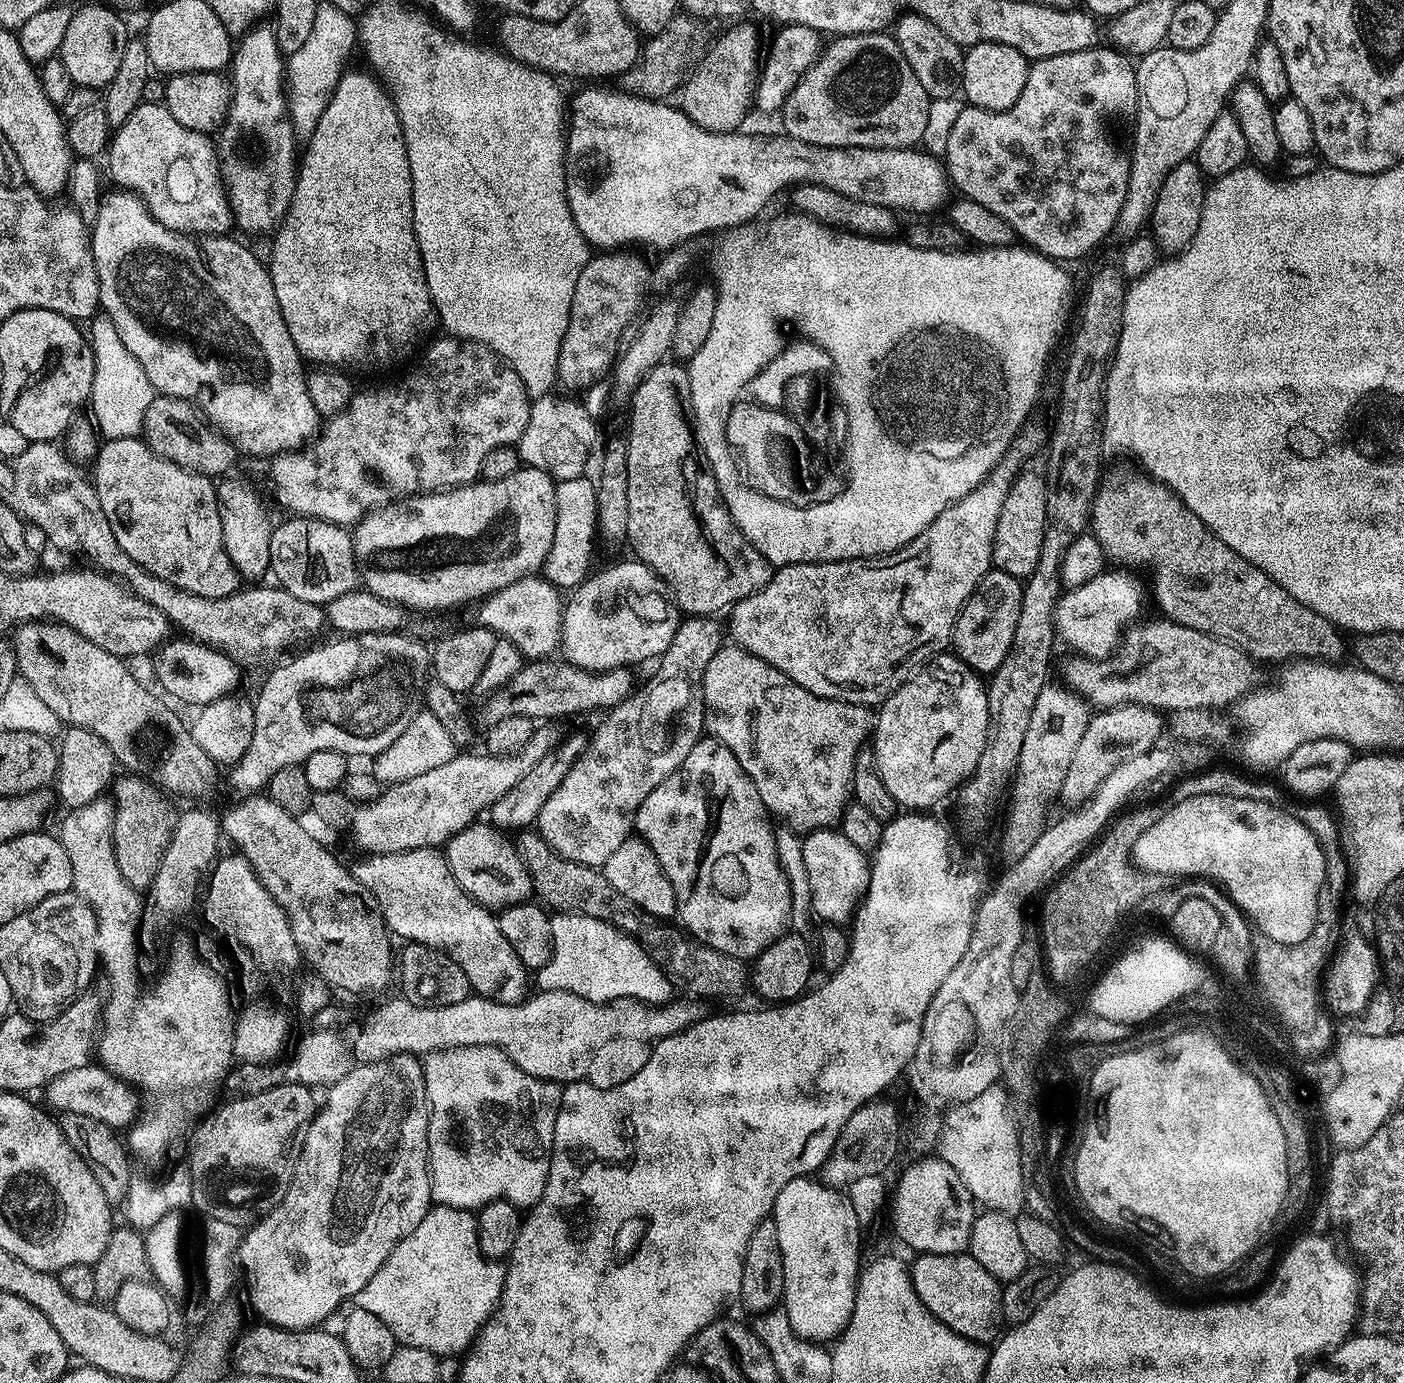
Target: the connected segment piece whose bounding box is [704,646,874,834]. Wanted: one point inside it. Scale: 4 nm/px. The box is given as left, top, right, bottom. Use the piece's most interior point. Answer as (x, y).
(799, 749)

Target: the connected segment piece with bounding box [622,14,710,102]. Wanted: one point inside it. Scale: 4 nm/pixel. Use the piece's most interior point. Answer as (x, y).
(679, 47)

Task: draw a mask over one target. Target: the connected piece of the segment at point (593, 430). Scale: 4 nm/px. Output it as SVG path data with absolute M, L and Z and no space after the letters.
M555 396L537 397L529 407L528 426L516 446L519 461L529 468L550 473L556 481L583 475L590 454L599 443L597 421L581 401L560 400Z

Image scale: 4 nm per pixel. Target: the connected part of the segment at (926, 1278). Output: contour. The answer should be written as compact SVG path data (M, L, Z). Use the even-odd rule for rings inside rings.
M967 1251L955 1252L954 1254L930 1254L925 1252L915 1257L916 1261L911 1261L910 1271L912 1273L912 1285L918 1294L918 1298L922 1302L922 1306L926 1306L926 1310L930 1310L930 1314L934 1314L936 1320L940 1320L950 1330L954 1330L962 1338L967 1340L974 1340L978 1344L985 1346L991 1345L997 1339L998 1333L1001 1331L1000 1324L1002 1325L1002 1313L1000 1310L1000 1297L1002 1295L1001 1281L995 1280L986 1270L982 1270L980 1263L971 1256Z

